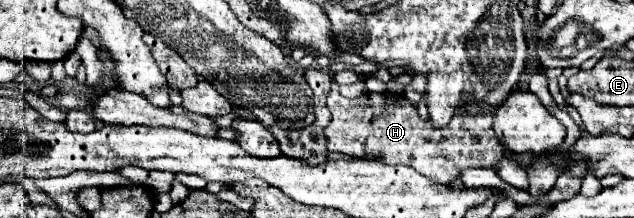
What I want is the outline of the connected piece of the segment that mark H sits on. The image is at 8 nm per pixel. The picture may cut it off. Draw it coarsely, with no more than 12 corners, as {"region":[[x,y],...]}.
{"region":[[331,85],[330,152],[406,164],[440,184],[496,168],[492,114],[446,128],[406,96]]}

